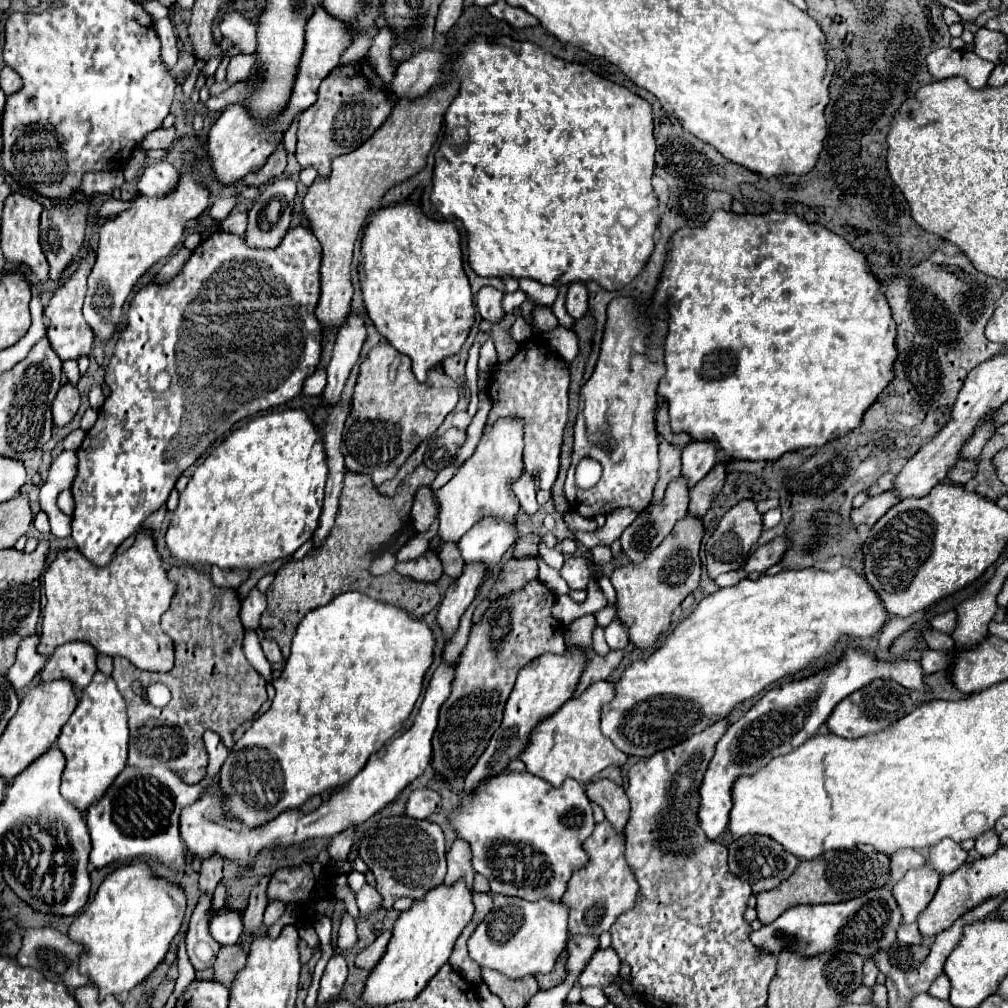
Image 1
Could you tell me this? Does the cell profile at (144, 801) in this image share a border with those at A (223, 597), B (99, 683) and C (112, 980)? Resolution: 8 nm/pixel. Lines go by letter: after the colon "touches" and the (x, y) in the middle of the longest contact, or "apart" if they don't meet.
A: touches (180, 776)
B: touches (106, 788)
C: touches (142, 858)

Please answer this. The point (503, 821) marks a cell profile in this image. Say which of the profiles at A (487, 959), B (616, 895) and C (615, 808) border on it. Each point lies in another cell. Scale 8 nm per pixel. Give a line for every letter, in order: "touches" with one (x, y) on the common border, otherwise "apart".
A: touches (527, 899)
B: touches (584, 864)
C: touches (586, 794)

